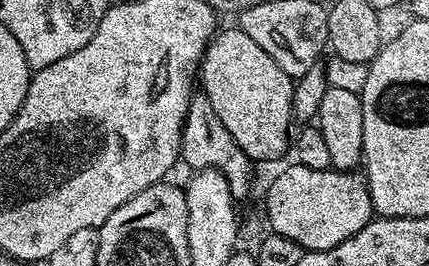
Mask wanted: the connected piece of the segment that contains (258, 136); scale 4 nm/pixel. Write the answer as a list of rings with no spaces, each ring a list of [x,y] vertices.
[[[240,27],[224,29],[215,32],[202,56],[201,92],[206,94],[208,103],[212,103],[212,111],[216,111],[220,123],[228,127],[228,135],[236,139],[240,151],[244,151],[251,162],[274,161],[292,145],[294,81],[278,66],[276,59]]]

